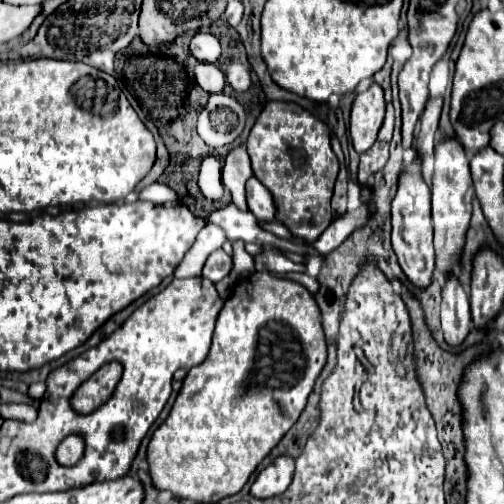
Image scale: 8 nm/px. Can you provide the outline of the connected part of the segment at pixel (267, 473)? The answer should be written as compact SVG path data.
M278 456L268 468L264 468L264 472L256 476L250 488L250 496L264 500L282 494L290 486L292 474L294 474L294 460L290 456Z

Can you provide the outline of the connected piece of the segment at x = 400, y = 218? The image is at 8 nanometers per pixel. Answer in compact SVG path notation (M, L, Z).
M414 162L400 174L396 198L392 202L392 248L406 278L416 288L428 288L434 274L434 246L432 246L432 220L430 220L430 188L422 180L422 162Z

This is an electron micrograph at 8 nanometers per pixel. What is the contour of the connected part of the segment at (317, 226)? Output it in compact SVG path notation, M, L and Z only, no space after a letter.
M268 102L258 116L254 128L248 136L248 154L252 160L254 176L270 190L276 204L276 222L284 224L294 238L300 238L308 244L316 242L320 232L328 228L332 222L332 210L330 210L330 198L334 192L334 182L340 170L340 162L330 146L330 132L328 128L314 118L304 108L292 108L290 102Z

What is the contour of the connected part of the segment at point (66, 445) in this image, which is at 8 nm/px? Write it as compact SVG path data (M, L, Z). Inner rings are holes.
M78 434L66 436L56 450L56 458L62 466L74 466L82 458L82 454L84 454L84 438Z

